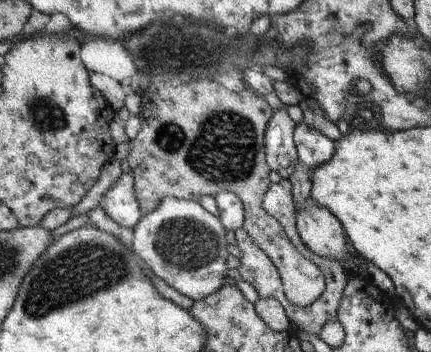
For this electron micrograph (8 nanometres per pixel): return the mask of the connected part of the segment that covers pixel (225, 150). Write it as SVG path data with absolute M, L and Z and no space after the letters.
M208 79L188 84L152 81L140 95L142 128L130 140L127 160L135 178L135 193L142 212L151 213L167 196L198 201L204 194L214 197L223 190L234 192L245 208L242 228L276 265L286 298L301 307L313 303L325 289L322 271L298 252L279 220L270 216L263 207L263 200L273 184L268 175L271 167L266 153L266 130L272 118L272 108L266 98L260 98L252 88L236 93L218 81Z

